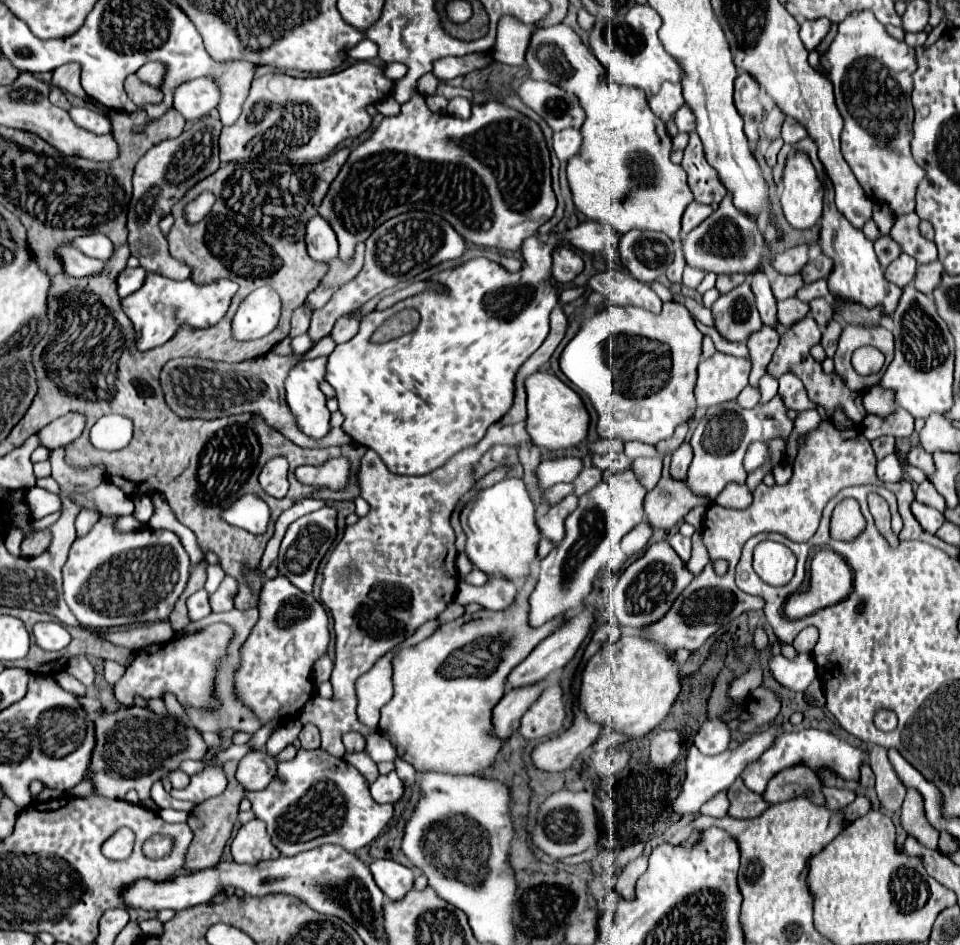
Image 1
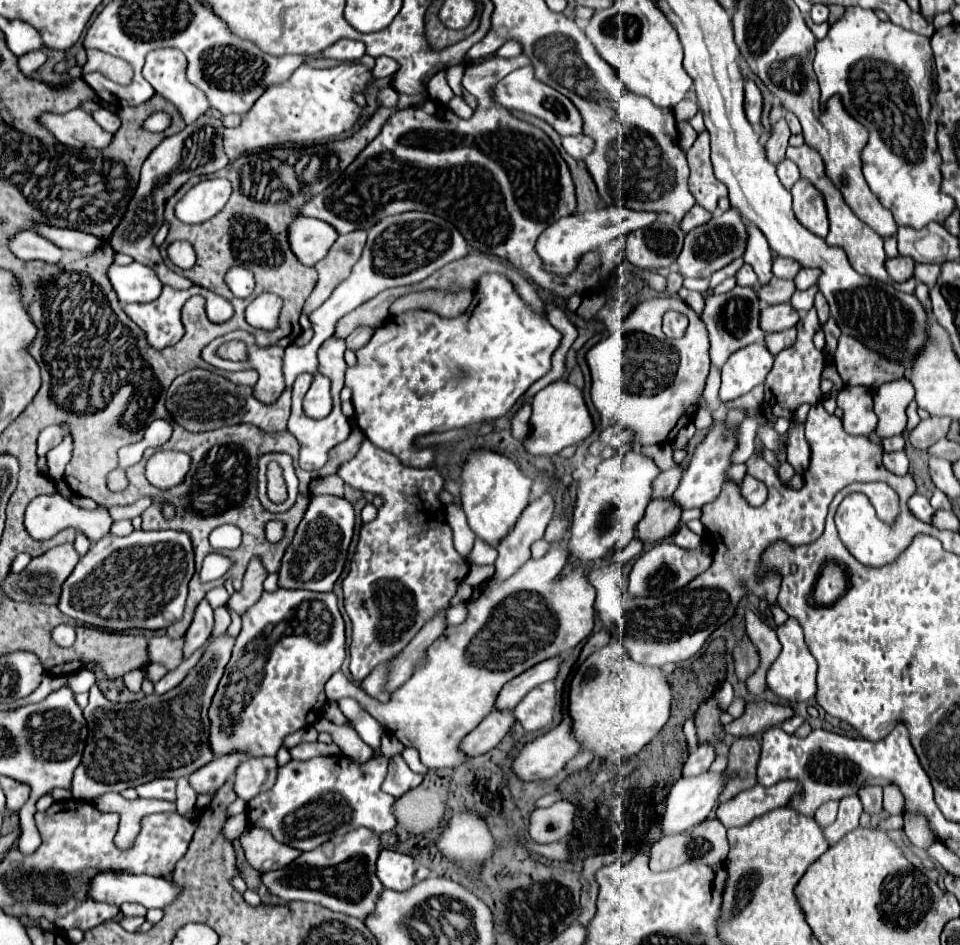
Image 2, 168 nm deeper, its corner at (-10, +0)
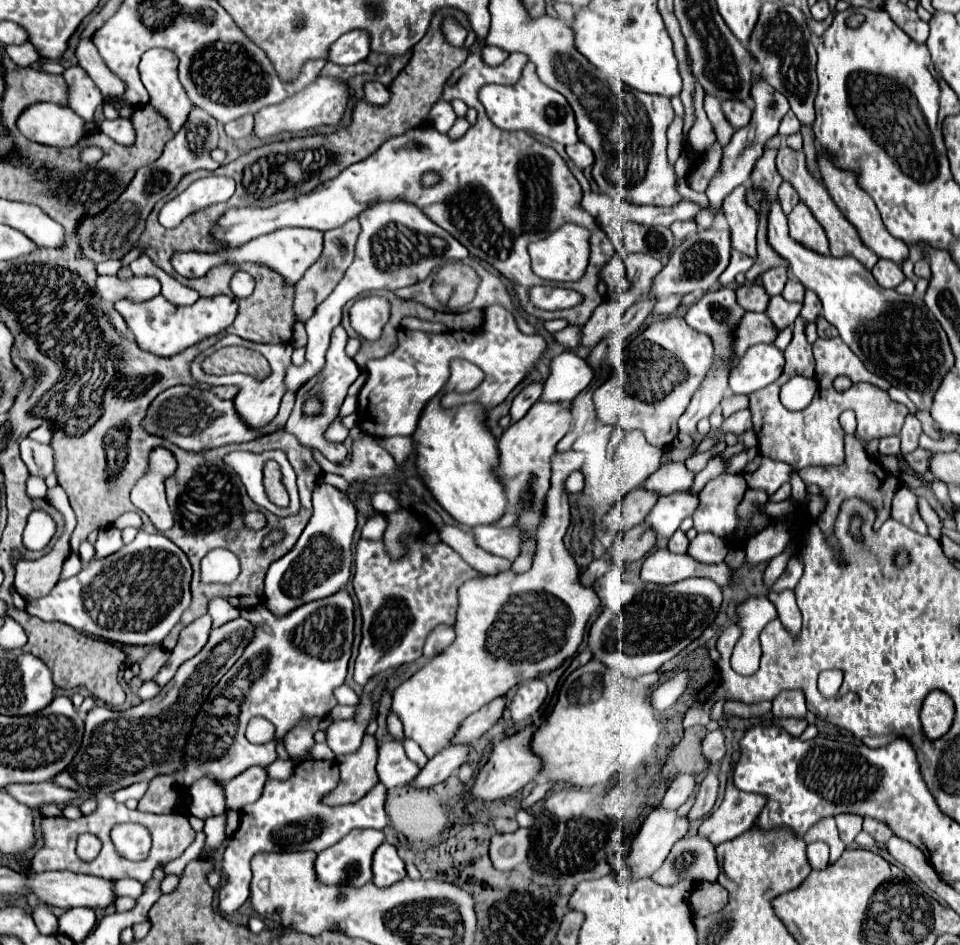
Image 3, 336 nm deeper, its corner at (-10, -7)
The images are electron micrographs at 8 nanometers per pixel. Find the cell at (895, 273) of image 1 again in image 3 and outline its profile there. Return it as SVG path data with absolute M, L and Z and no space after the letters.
M880 259L880 261L874 265L872 275L876 277L876 281L878 281L884 289L896 289L896 287L906 279L906 275L902 273L902 267L896 265L894 261L888 261L888 259Z

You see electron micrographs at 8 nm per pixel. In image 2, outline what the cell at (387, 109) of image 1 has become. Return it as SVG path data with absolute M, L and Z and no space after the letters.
M386 86L386 88L380 88L378 90L378 104L380 106L386 106L386 108L392 108L392 106L396 106L396 102L398 102L398 94L396 94L396 90L392 88L392 86Z

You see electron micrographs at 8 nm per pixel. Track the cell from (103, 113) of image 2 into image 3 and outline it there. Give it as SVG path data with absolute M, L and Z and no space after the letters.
M118 117L114 121L102 121L100 125L100 131L106 133L108 137L112 137L116 143L122 143L122 145L132 145L134 141L134 129L132 129L132 123L124 117Z

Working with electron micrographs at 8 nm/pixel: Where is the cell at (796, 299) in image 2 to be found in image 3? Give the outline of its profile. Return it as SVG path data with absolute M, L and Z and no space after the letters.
M776 295L776 297L772 297L766 315L778 329L784 329L784 327L794 325L794 319L800 315L800 307L802 307L802 303L788 303L788 301L784 301L782 295Z

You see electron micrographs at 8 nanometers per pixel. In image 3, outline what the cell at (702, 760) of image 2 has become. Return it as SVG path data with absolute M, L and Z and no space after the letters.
M688 773L680 775L680 777L676 777L672 781L670 789L666 791L666 797L664 797L662 805L676 809L676 807L680 807L694 793L694 789L696 789L696 777L688 775Z

